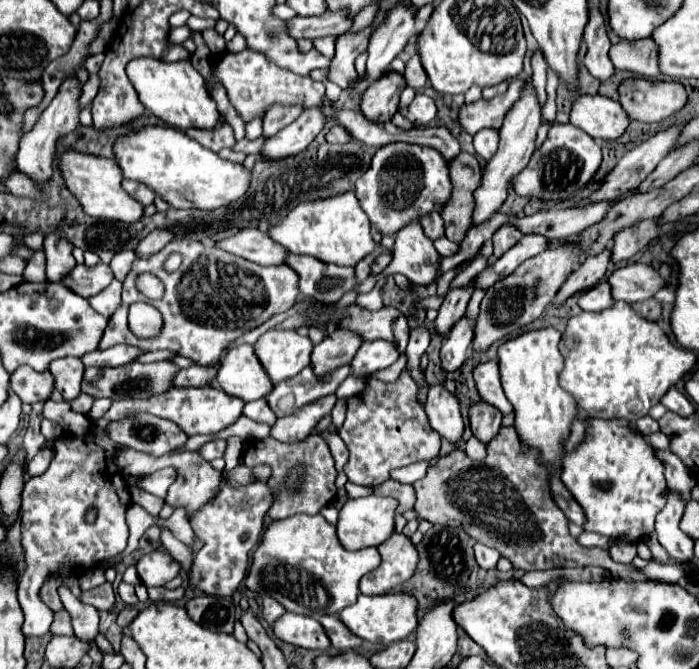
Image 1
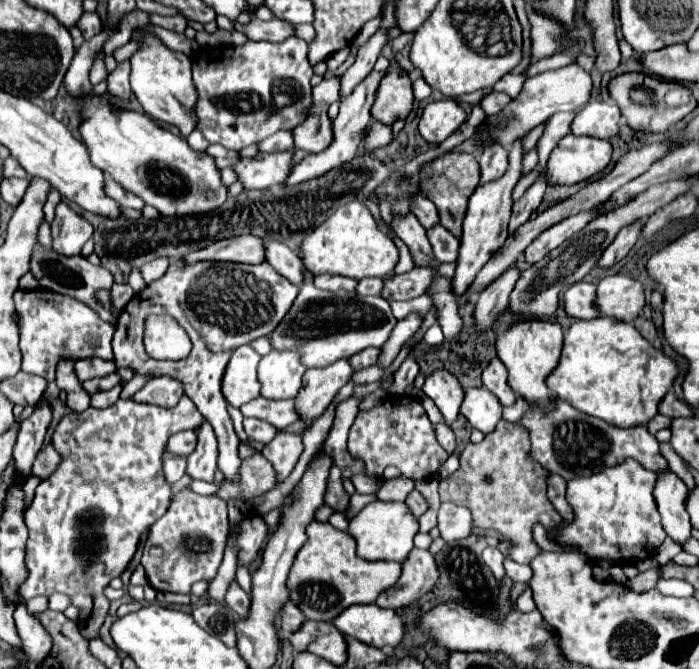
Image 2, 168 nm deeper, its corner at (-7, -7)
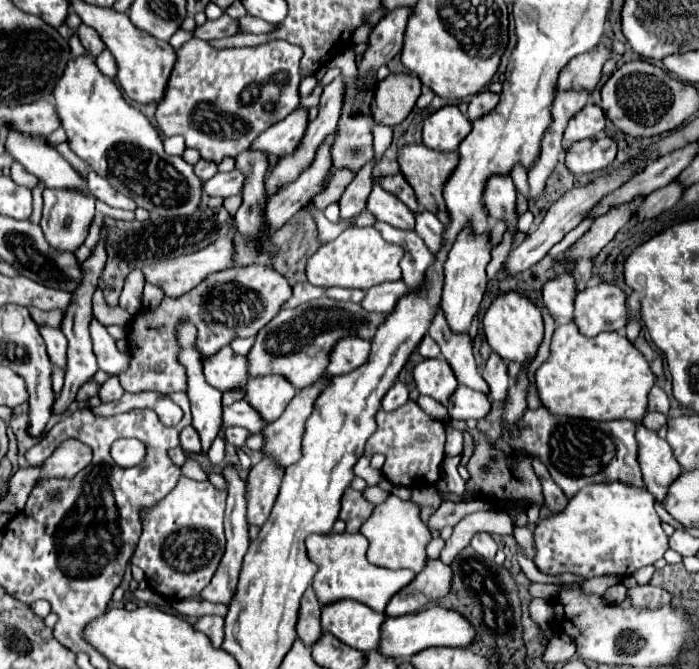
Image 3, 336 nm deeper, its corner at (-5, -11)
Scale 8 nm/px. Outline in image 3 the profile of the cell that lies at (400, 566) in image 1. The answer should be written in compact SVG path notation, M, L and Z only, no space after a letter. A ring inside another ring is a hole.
M428 558L428 564L414 576L414 580L392 596L386 606L386 616L404 616L418 612L428 602L448 594L452 570L440 560Z

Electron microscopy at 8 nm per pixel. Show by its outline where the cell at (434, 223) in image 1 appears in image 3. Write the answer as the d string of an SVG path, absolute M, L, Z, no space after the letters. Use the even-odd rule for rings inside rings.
M396 174L396 176L392 176L392 178L382 178L382 180L380 180L380 186L382 186L384 190L388 190L388 192L394 192L414 214L420 212L420 206L416 204L416 198L414 198L414 192L412 192L410 184L404 180L402 174Z

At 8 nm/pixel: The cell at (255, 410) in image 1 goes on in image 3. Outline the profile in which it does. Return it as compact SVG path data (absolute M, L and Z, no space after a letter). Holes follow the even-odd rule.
M234 426L234 428L226 428L226 430L224 430L224 438L226 438L230 444L242 448L242 446L246 444L246 440L250 438L250 432L248 432L246 428Z

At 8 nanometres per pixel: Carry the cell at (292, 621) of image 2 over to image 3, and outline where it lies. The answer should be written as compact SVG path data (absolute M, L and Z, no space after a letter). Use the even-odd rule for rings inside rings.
M308 588L302 596L300 602L300 616L296 622L296 632L298 638L310 648L320 636L322 636L322 628L320 628L320 604L314 598L312 588Z

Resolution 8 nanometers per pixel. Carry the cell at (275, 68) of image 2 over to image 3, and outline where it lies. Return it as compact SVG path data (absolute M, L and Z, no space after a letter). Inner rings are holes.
M192 38L176 54L178 60L168 80L164 100L158 104L156 110L158 128L162 130L164 136L174 134L184 136L186 146L196 148L206 160L220 162L224 156L238 156L252 144L252 140L256 140L256 136L260 136L260 132L284 120L284 116L288 116L288 108L298 108L292 104L294 98L300 100L298 84L302 82L300 76L302 52L298 46L288 44L286 40L272 40L258 48L216 50L208 42Z

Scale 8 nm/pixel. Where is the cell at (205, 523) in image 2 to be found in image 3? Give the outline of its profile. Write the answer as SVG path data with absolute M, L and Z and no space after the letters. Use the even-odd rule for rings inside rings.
M180 476L178 486L142 516L144 530L132 564L142 568L150 590L172 600L196 598L210 584L224 554L224 510L226 490L216 490L210 482L196 482Z

